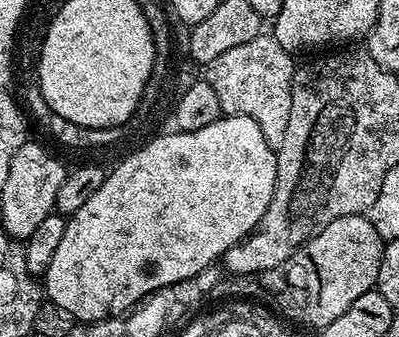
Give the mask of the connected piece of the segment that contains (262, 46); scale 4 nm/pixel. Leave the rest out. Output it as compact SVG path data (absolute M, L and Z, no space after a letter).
M263 32L247 44L239 44L204 67L204 81L215 88L222 115L247 116L259 124L267 144L274 148L283 144L287 120L291 120L291 84L295 69L294 55L275 40L272 33Z

